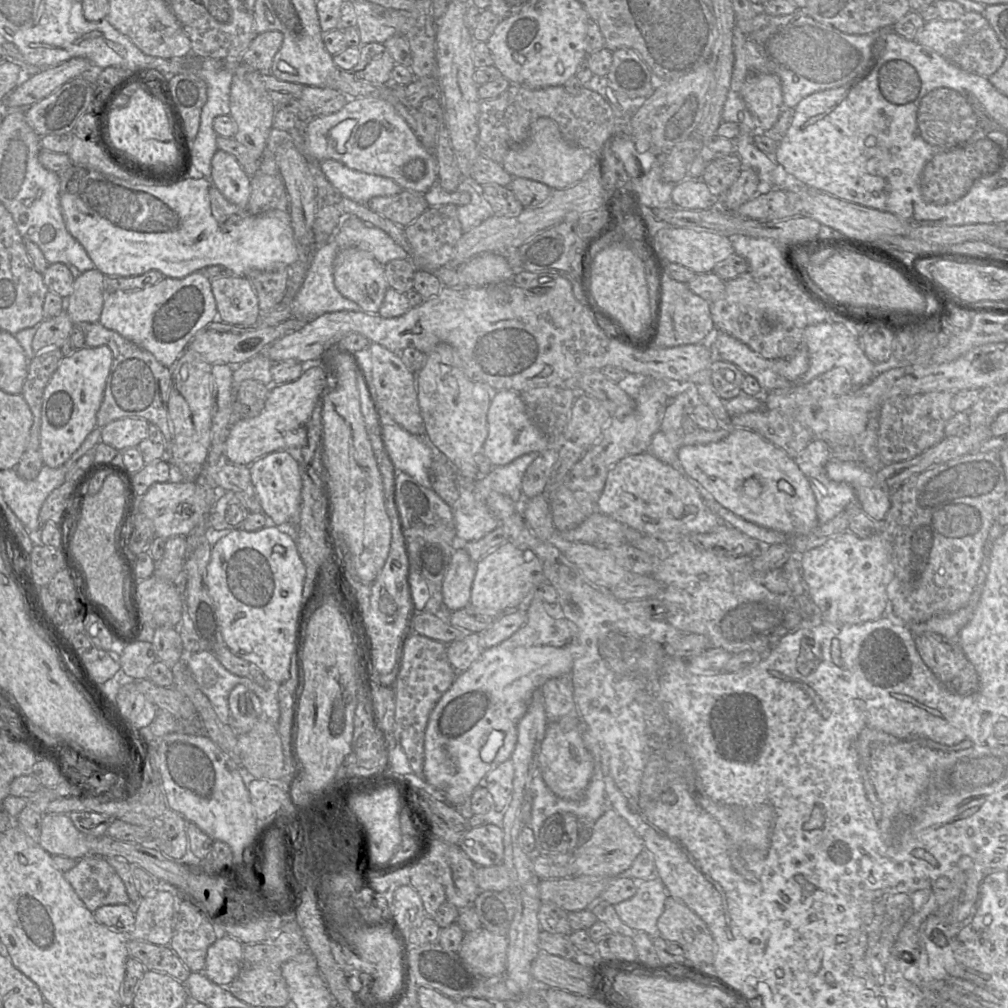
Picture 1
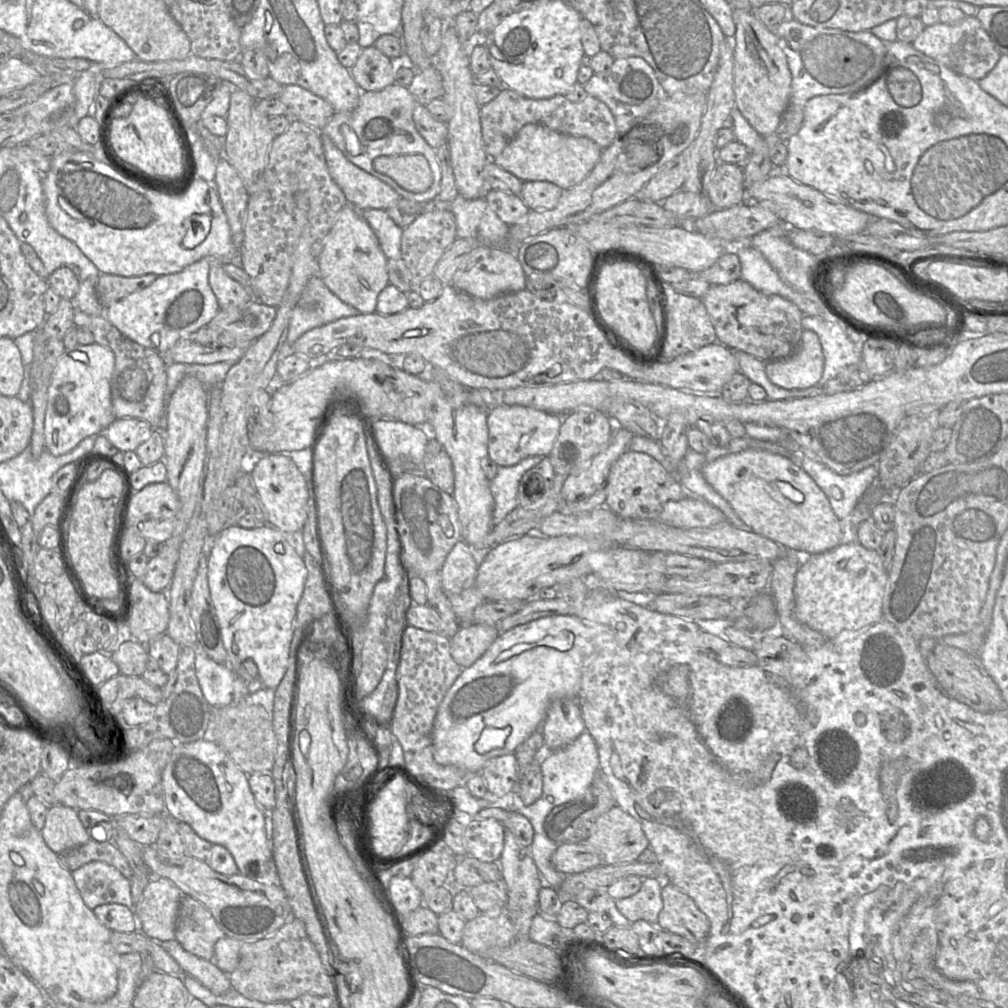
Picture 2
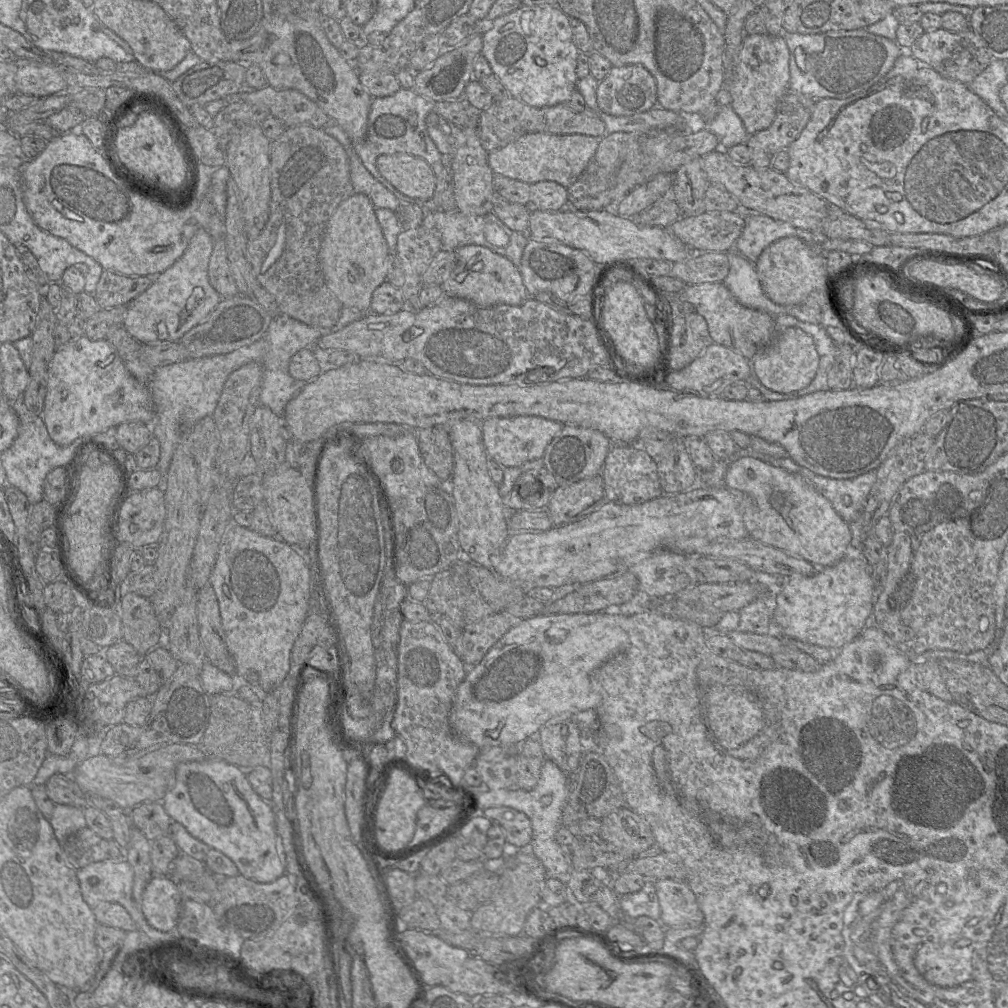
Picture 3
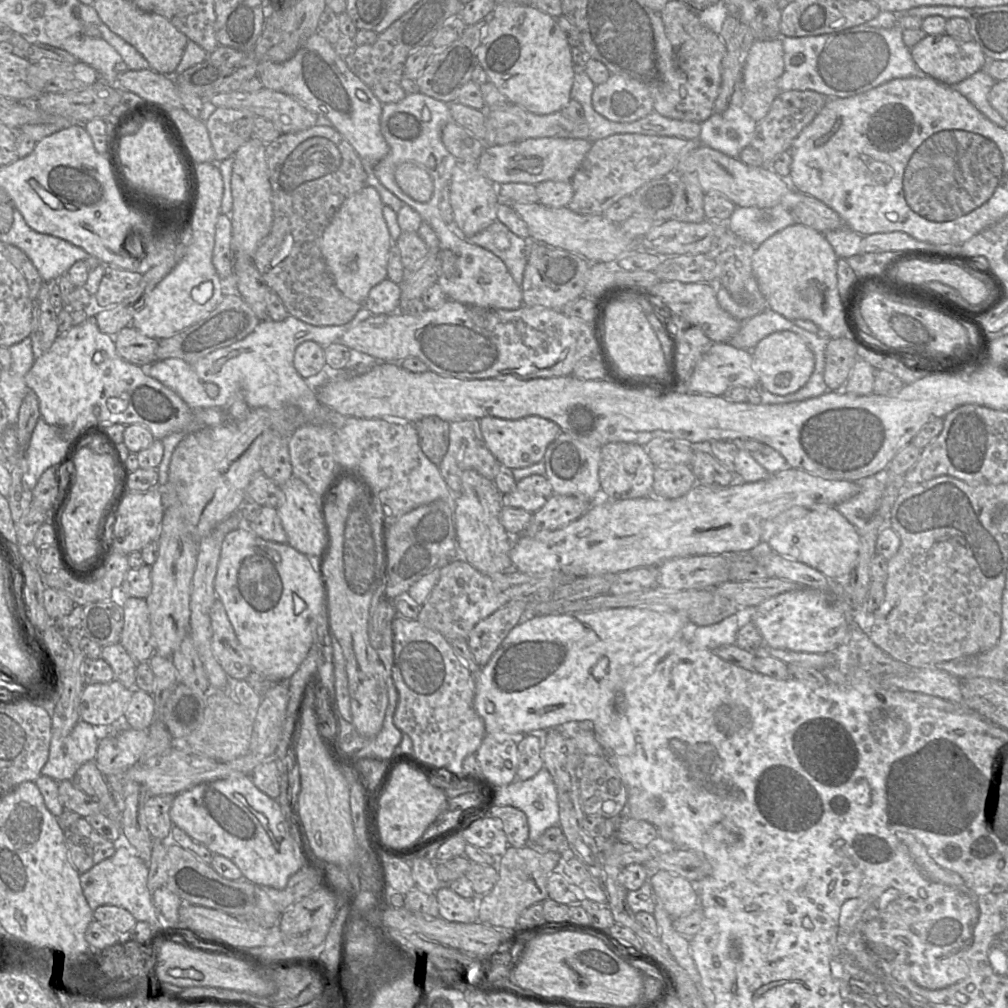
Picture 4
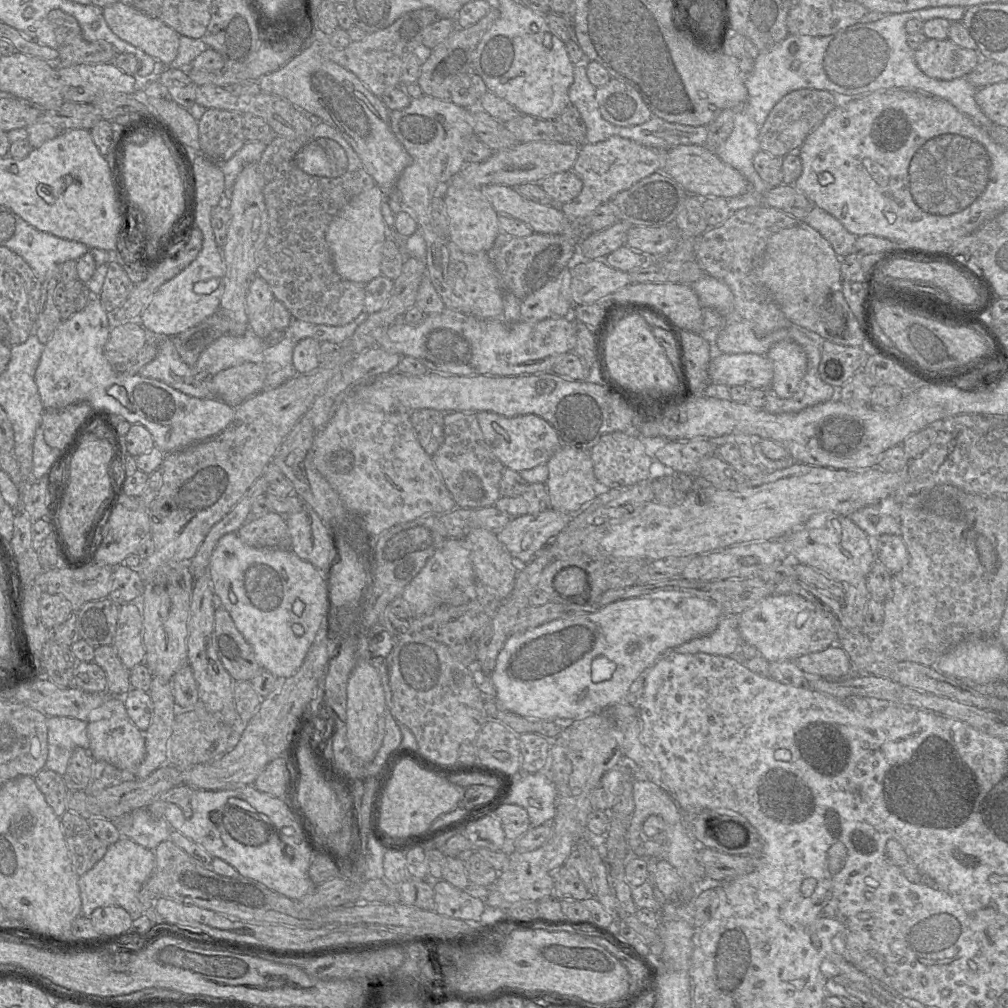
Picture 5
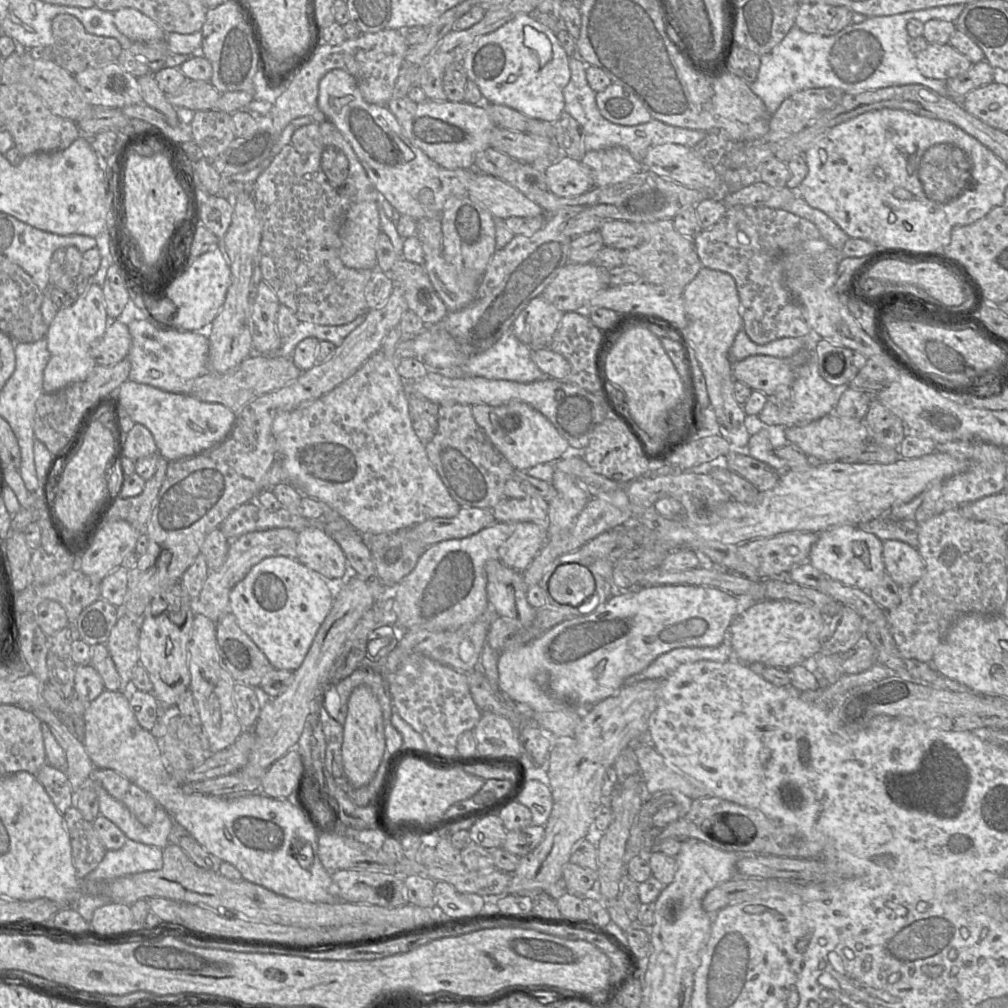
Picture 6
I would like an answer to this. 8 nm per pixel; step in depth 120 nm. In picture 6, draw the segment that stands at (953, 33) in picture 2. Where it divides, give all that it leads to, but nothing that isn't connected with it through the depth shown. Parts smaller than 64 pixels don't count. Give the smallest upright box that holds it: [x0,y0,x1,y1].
[915,43,972,80]

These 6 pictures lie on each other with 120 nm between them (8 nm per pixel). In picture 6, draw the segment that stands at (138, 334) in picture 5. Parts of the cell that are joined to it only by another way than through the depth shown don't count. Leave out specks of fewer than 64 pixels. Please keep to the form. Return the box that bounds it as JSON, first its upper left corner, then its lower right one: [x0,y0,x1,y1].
[92,319,132,365]

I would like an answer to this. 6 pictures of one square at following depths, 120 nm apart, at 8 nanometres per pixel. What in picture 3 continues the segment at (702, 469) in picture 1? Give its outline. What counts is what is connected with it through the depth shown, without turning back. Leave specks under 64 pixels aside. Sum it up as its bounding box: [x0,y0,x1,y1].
[725,456,850,568]

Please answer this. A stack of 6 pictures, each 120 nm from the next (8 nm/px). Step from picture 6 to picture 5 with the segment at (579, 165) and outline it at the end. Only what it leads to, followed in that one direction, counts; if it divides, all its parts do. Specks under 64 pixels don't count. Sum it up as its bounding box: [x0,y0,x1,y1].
[540,170,583,206]

